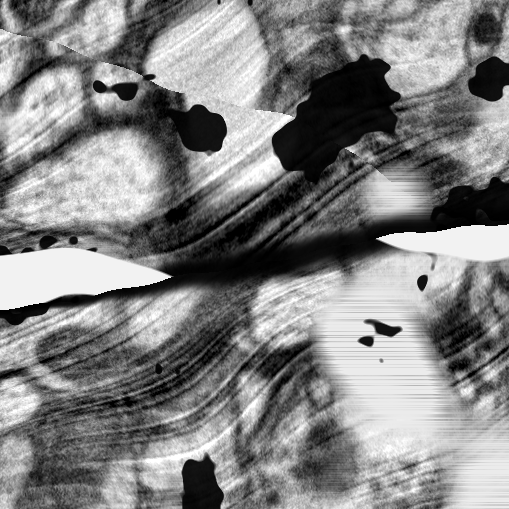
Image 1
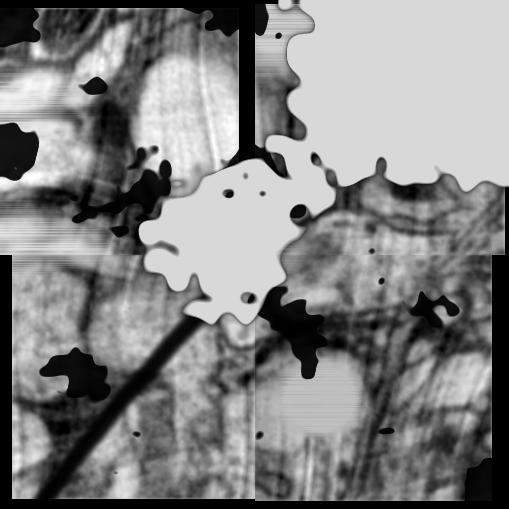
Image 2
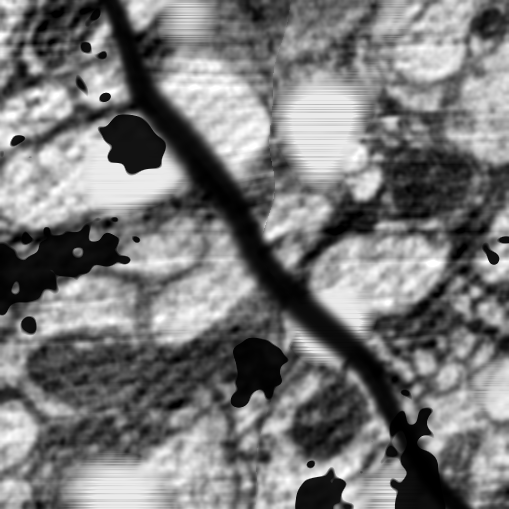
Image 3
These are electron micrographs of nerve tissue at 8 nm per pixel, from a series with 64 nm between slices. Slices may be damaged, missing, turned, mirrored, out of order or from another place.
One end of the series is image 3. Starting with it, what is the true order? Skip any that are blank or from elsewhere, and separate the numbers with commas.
3, 1, 2

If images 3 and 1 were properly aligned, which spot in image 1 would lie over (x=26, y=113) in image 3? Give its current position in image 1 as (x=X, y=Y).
(x=44, y=114)

